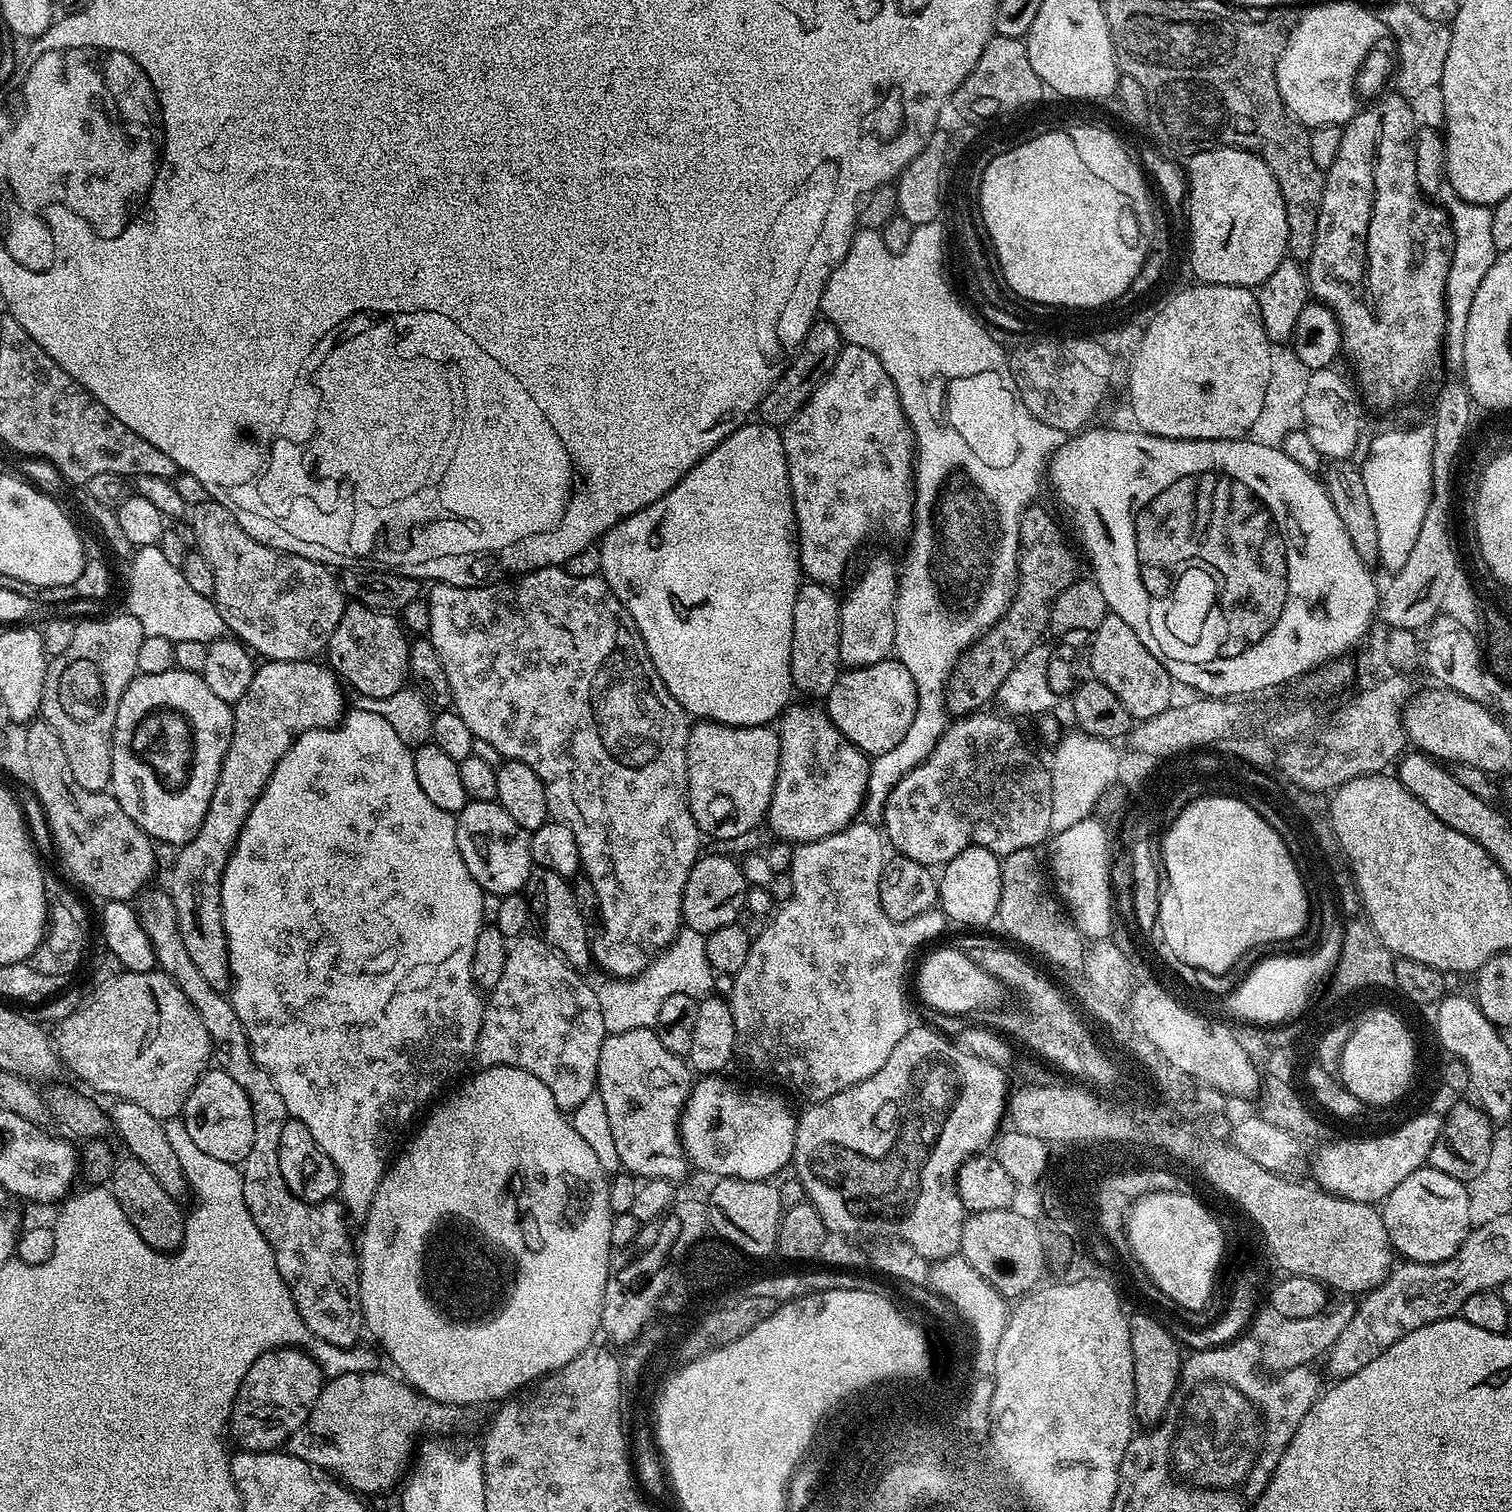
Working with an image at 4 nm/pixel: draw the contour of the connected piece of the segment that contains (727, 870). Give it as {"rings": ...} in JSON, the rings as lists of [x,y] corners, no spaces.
{"rings":[[[701,855],[696,865],[690,870],[690,878],[686,878],[686,890],[682,890],[682,914],[683,923],[687,927],[693,928],[695,932],[710,933],[714,930],[722,930],[722,926],[730,926],[741,919],[740,915],[745,915],[746,894],[749,890],[749,882],[744,877],[741,865],[728,856],[708,856]]]}

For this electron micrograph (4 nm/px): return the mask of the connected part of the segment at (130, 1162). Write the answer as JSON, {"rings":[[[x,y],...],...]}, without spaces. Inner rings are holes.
{"rings":[[[129,1156],[121,1157],[112,1174],[110,1191],[130,1219],[131,1225],[152,1249],[170,1254],[183,1245],[185,1213],[176,1205],[179,1203],[175,1197],[166,1194],[166,1190],[155,1181],[153,1174],[142,1162]]]}

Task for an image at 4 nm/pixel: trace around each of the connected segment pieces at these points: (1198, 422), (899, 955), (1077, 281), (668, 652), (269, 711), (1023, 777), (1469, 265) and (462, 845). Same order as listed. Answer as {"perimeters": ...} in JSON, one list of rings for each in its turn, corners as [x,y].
{"perimeters":[[[[1197,283],[1195,287],[1185,287],[1184,295],[1178,296],[1167,311],[1152,322],[1151,332],[1148,332],[1147,340],[1144,340],[1144,348],[1141,348],[1139,360],[1136,360],[1132,382],[1133,397],[1130,409],[1132,409],[1133,418],[1136,419],[1135,427],[1141,432],[1149,432],[1155,436],[1175,440],[1238,440],[1251,433],[1254,422],[1258,422],[1258,414],[1262,414],[1262,406],[1266,402],[1266,390],[1270,382],[1273,345],[1263,328],[1257,293],[1253,289],[1202,283]]],[[[853,822],[821,840],[795,845],[791,869],[794,894],[790,902],[779,905],[760,937],[753,939],[746,966],[731,981],[737,1053],[758,1071],[777,1076],[804,1092],[808,1102],[844,1092],[882,1070],[890,1050],[906,1038],[914,1024],[908,1017],[904,967],[919,944],[950,928],[948,917],[939,907],[901,924],[886,918],[880,901],[880,879],[886,863],[884,848],[886,840],[881,829],[863,822]]],[[[1053,133],[1036,136],[1032,141],[1024,145],[1015,146],[1008,153],[998,154],[988,166],[981,178],[980,188],[980,209],[982,218],[986,222],[986,230],[992,239],[992,252],[998,265],[999,271],[1010,282],[1010,286],[1020,295],[1021,300],[1030,300],[1037,304],[1039,300],[1051,300],[1059,307],[1074,307],[1080,309],[1098,310],[1103,304],[1116,300],[1125,291],[1131,289],[1135,275],[1143,264],[1140,257],[1137,233],[1134,231],[1134,222],[1131,221],[1131,213],[1126,211],[1124,200],[1115,194],[1110,194],[1107,186],[1100,185],[1100,182],[1088,174],[1084,164],[1078,163],[1076,151],[1069,146],[1068,141],[1063,138],[1055,138]]],[[[745,423],[743,428],[734,430],[722,443],[714,446],[710,454],[697,462],[665,496],[658,498],[658,502],[615,524],[610,531],[604,533],[598,544],[602,554],[600,576],[608,583],[618,602],[622,602],[625,610],[632,615],[638,634],[650,654],[650,662],[654,662],[654,670],[658,670],[666,690],[670,690],[670,694],[684,707],[689,717],[713,720],[730,726],[771,725],[788,707],[793,699],[792,694],[794,695],[791,678],[791,631],[794,630],[794,602],[802,583],[802,573],[790,474],[781,433],[773,425],[752,423]]],[[[315,659],[310,660],[269,660],[255,669],[253,680],[239,701],[234,704],[232,714],[232,741],[224,759],[218,782],[214,786],[214,794],[210,798],[210,806],[206,810],[206,818],[202,818],[202,826],[190,842],[179,845],[176,861],[172,864],[172,901],[178,914],[178,930],[182,930],[182,942],[186,942],[194,966],[214,986],[214,990],[227,993],[232,975],[228,969],[228,943],[222,922],[222,906],[220,905],[220,876],[224,872],[226,862],[232,857],[234,846],[240,837],[242,826],[254,806],[254,802],[262,794],[274,766],[290,750],[290,746],[302,733],[315,728],[335,728],[344,718],[346,711],[346,692],[335,672]]],[[[981,710],[972,712],[968,716],[962,716],[953,719],[951,723],[945,727],[944,732],[938,738],[938,742],[934,746],[934,750],[926,759],[914,770],[910,770],[910,774],[906,774],[906,778],[902,778],[902,782],[898,782],[898,786],[894,786],[894,790],[890,790],[890,799],[886,801],[886,814],[882,825],[883,835],[886,837],[887,843],[896,847],[895,851],[899,855],[910,858],[919,864],[927,864],[929,866],[943,866],[950,863],[958,853],[973,844],[974,846],[982,846],[986,850],[990,850],[995,856],[1005,857],[1014,854],[1014,850],[1022,850],[1023,848],[1039,849],[1039,844],[1049,839],[1052,827],[1050,826],[1050,810],[1052,809],[1052,774],[1051,771],[1024,745],[1024,740],[1020,737],[1020,728],[1015,719],[1009,718],[1007,715],[999,714],[995,716],[989,710]]],[[[1449,195],[1446,211],[1452,223],[1454,234],[1454,254],[1450,262],[1450,274],[1446,278],[1446,294],[1444,295],[1444,350],[1443,359],[1456,366],[1464,362],[1464,339],[1466,338],[1466,318],[1470,316],[1470,305],[1474,302],[1474,294],[1478,294],[1478,286],[1482,286],[1482,278],[1486,278],[1486,270],[1494,266],[1497,258],[1494,246],[1492,208],[1486,204],[1466,202],[1458,195]]],[[[469,801],[456,817],[455,838],[459,853],[480,888],[487,894],[501,897],[519,893],[534,867],[529,848],[530,834],[497,801]]]]}

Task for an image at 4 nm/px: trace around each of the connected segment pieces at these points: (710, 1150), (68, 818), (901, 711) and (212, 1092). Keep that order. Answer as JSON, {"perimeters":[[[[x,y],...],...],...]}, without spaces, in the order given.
{"perimeters":[[[[704,1074],[692,1085],[692,1093],[688,1095],[688,1101],[684,1104],[684,1111],[680,1114],[680,1144],[684,1148],[684,1155],[693,1169],[700,1172],[709,1172],[712,1178],[727,1178],[729,1180],[766,1180],[771,1181],[784,1167],[792,1164],[792,1151],[794,1150],[794,1138],[796,1137],[797,1113],[788,1109],[788,1104],[776,1092],[767,1092],[764,1088],[743,1088],[732,1080],[727,1080],[724,1074]]],[[[37,718],[23,732],[26,752],[22,760],[25,765],[28,763],[28,780],[32,783],[30,792],[44,808],[55,851],[60,851],[69,874],[82,887],[101,896],[101,901],[131,901],[156,872],[157,845],[152,837],[132,821],[126,810],[122,810],[111,791],[91,792],[78,786],[74,773],[70,771],[70,762],[66,762],[62,738],[58,738],[54,726]]],[[[895,658],[883,660],[874,666],[841,671],[837,681],[834,682],[833,689],[826,697],[826,711],[834,726],[838,726],[842,735],[851,744],[858,746],[858,750],[862,750],[869,758],[886,754],[894,750],[898,742],[902,742],[910,722],[914,722],[914,710],[918,710],[918,694],[914,686],[914,678],[910,678],[910,670],[906,670],[906,666],[902,666],[902,662]]],[[[219,1066],[205,1072],[194,1086],[184,1104],[182,1119],[187,1133],[193,1138],[198,1150],[222,1158],[222,1162],[243,1165],[246,1154],[254,1142],[254,1114],[242,1086],[230,1078]]]]}

